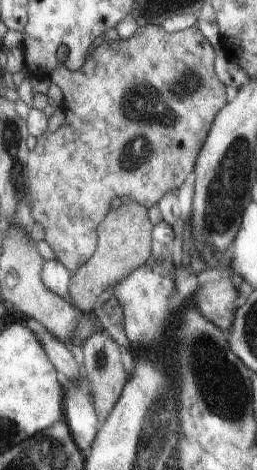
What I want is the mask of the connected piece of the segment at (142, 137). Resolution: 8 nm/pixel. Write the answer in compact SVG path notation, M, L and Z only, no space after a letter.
M146 25L146 27L138 27L138 31L128 37L128 39L114 39L114 41L98 41L92 49L92 57L86 59L86 63L72 71L66 65L58 65L48 77L52 83L56 83L64 95L64 105L66 105L66 121L64 125L50 133L42 133L36 139L36 147L30 151L28 161L26 161L26 177L28 177L28 197L30 197L30 205L36 213L36 221L44 227L44 241L50 245L50 249L56 253L56 259L66 265L66 269L76 271L82 265L86 265L86 261L90 261L90 257L94 255L94 251L98 249L98 225L104 221L104 217L110 213L110 201L114 197L122 197L126 195L130 201L138 201L144 207L152 207L158 205L158 201L172 189L178 189L188 175L194 171L196 167L196 159L198 153L208 137L208 131L218 115L218 111L226 105L226 83L220 81L220 77L216 75L216 51L210 45L210 41L206 39L206 35L202 35L202 31L198 27L190 27L184 31L176 31L176 33L166 33L166 29L162 25Z

